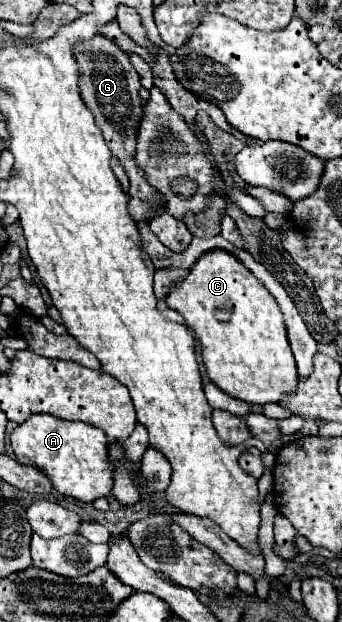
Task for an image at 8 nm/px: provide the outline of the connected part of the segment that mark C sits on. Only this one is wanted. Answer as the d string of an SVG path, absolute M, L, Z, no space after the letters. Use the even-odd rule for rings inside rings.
M211 249L203 253L189 267L187 277L171 287L171 291L165 297L165 303L169 309L175 309L177 313L181 313L187 325L195 331L201 343L205 371L219 389L247 403L277 403L285 393L295 391L297 367L295 367L295 359L289 347L283 313L277 301L273 299L273 295L265 289L265 285L233 253L225 249ZM217 309L227 309L231 319L219 321L215 317Z

